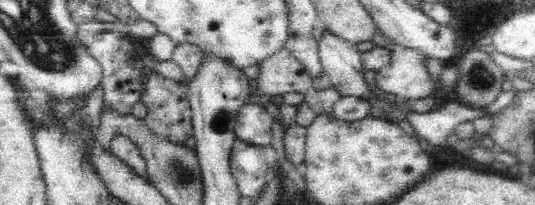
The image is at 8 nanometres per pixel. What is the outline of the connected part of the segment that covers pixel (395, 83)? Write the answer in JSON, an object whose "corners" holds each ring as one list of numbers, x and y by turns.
{"corners":[[376,28,370,41,374,47,390,51,390,62,375,72,375,83,380,90,405,100,432,95,432,79,425,65,429,56,393,43,379,28]]}

